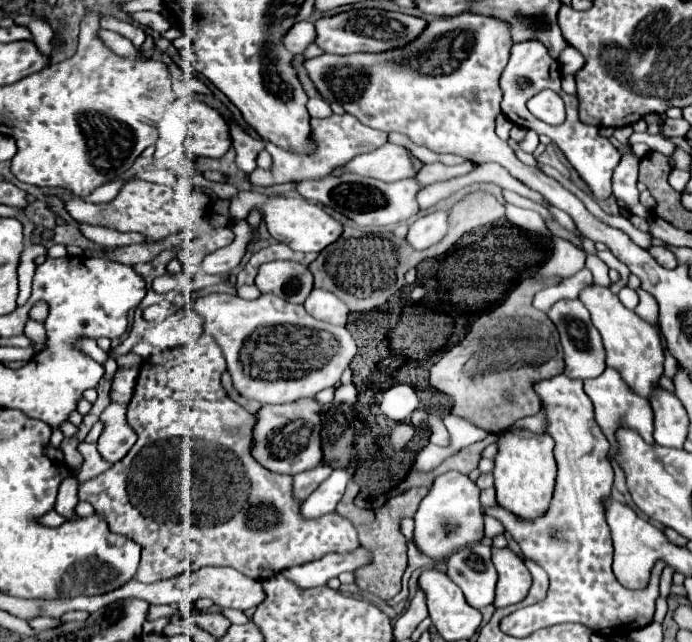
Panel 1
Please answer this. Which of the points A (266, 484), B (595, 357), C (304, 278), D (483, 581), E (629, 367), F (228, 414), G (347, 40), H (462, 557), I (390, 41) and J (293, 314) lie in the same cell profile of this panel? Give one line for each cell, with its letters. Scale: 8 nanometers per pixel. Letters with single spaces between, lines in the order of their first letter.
A F
B
C
D H
E
G I
J

